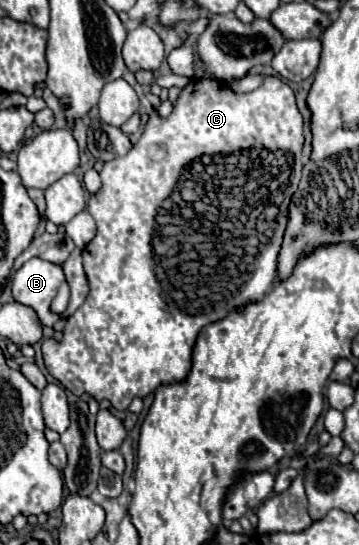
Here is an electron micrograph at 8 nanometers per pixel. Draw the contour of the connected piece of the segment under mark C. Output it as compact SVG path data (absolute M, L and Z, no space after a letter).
M265 76L263 84L257 90L241 96L231 92L225 82L193 78L181 90L177 104L167 120L161 120L155 112L147 122L143 136L139 138L139 142L135 142L133 150L129 150L125 156L117 156L115 160L103 164L103 170L99 172L103 186L97 194L91 194L87 202L87 210L97 222L97 234L83 250L83 268L91 292L83 306L67 318L63 340L43 340L45 368L55 380L59 380L75 396L89 394L97 402L109 400L115 410L127 410L133 398L145 398L151 392L155 392L157 386L161 386L161 382L177 382L177 378L185 378L185 374L189 374L189 354L193 354L193 342L197 342L201 326L209 326L209 322L225 318L229 310L237 310L237 306L245 306L245 302L257 302L257 298L265 298L277 274L277 254L287 224L287 206L301 178L301 124L303 118L295 106L293 90L275 76Z

